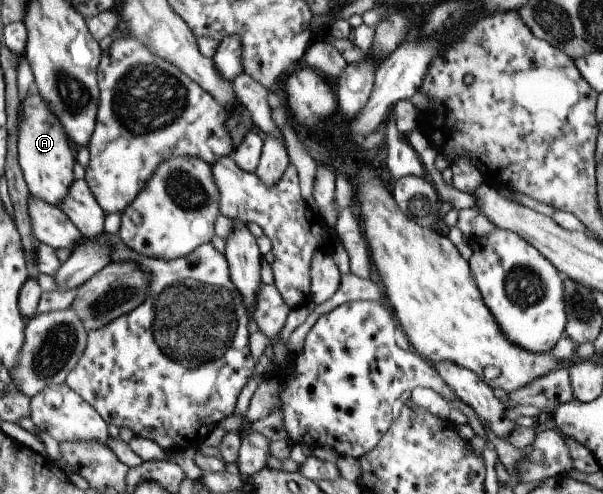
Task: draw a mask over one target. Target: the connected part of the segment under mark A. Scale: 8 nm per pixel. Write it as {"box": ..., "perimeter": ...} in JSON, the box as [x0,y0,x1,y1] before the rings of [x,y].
{"box":[16,87,76,207],"perimeter":[[[33,87],[28,90],[20,106],[16,153],[23,180],[29,194],[57,207],[73,180],[71,169],[76,160],[71,152],[69,139],[59,119]]]}

